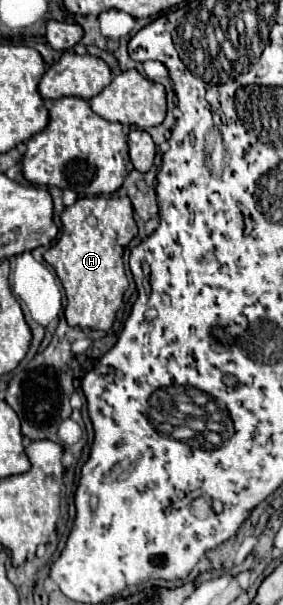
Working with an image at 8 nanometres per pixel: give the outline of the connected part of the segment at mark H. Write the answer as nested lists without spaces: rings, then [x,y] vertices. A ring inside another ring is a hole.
[[[127,197],[79,198],[61,212],[61,224],[61,238],[43,258],[53,266],[65,288],[67,324],[89,330],[109,330],[129,286],[123,266],[123,248],[137,234],[133,206]]]

